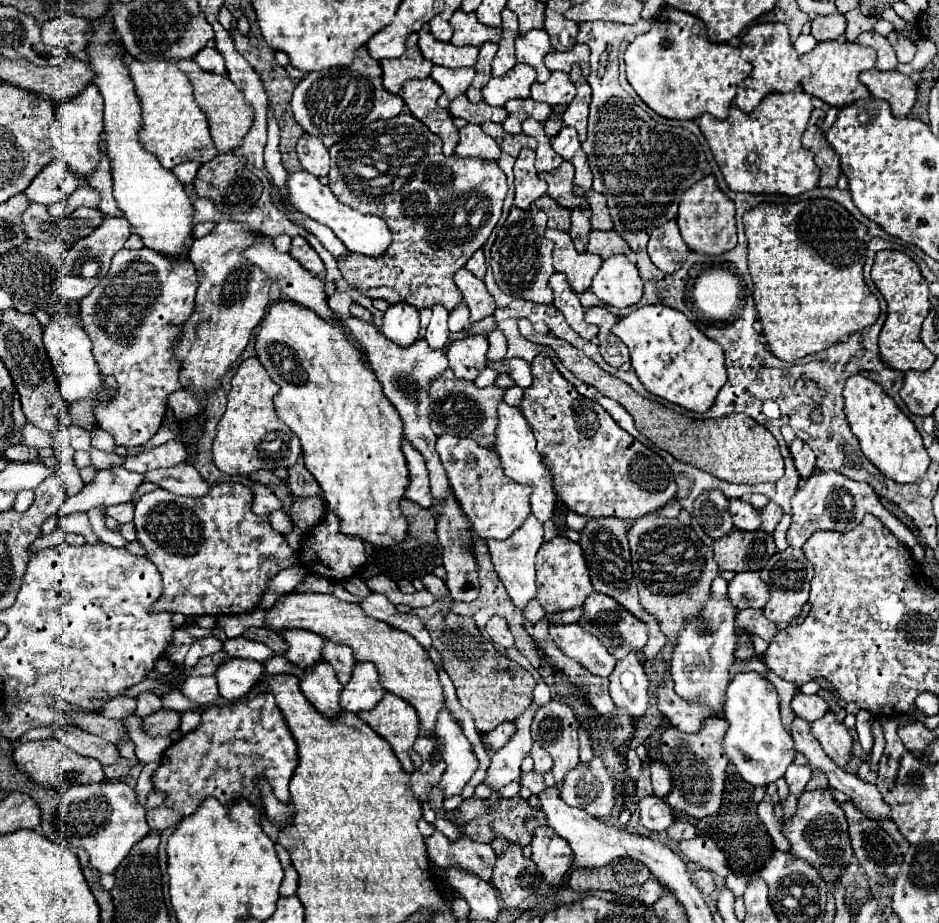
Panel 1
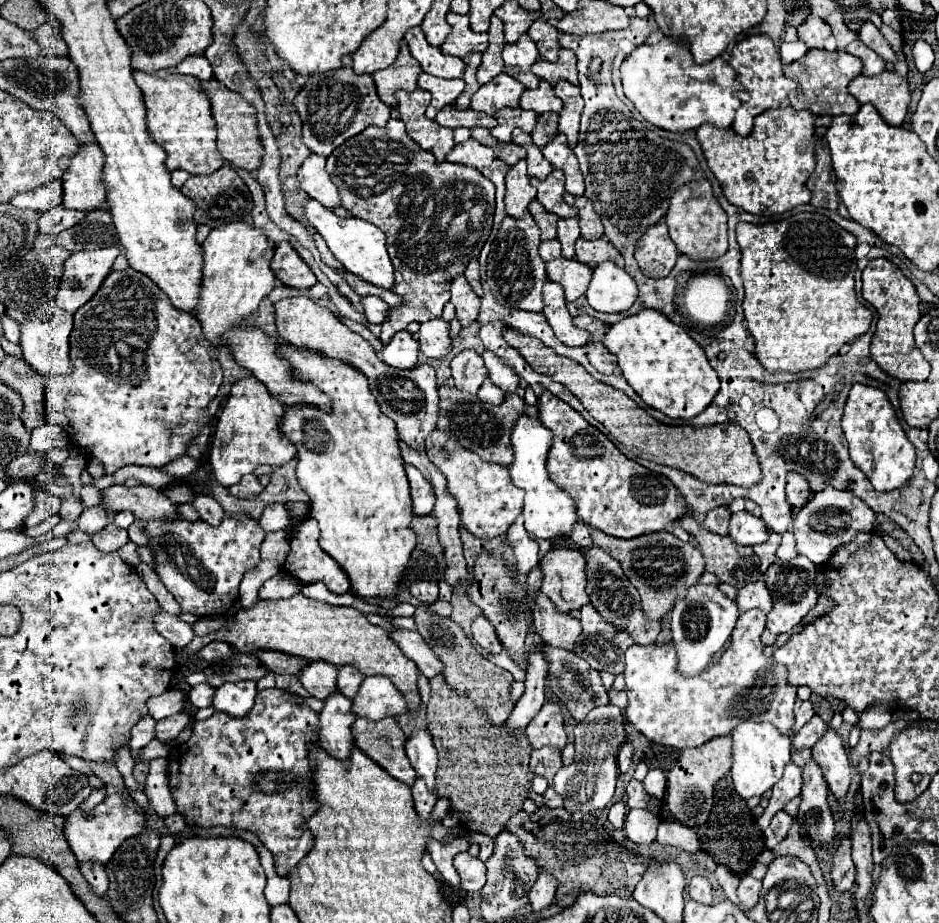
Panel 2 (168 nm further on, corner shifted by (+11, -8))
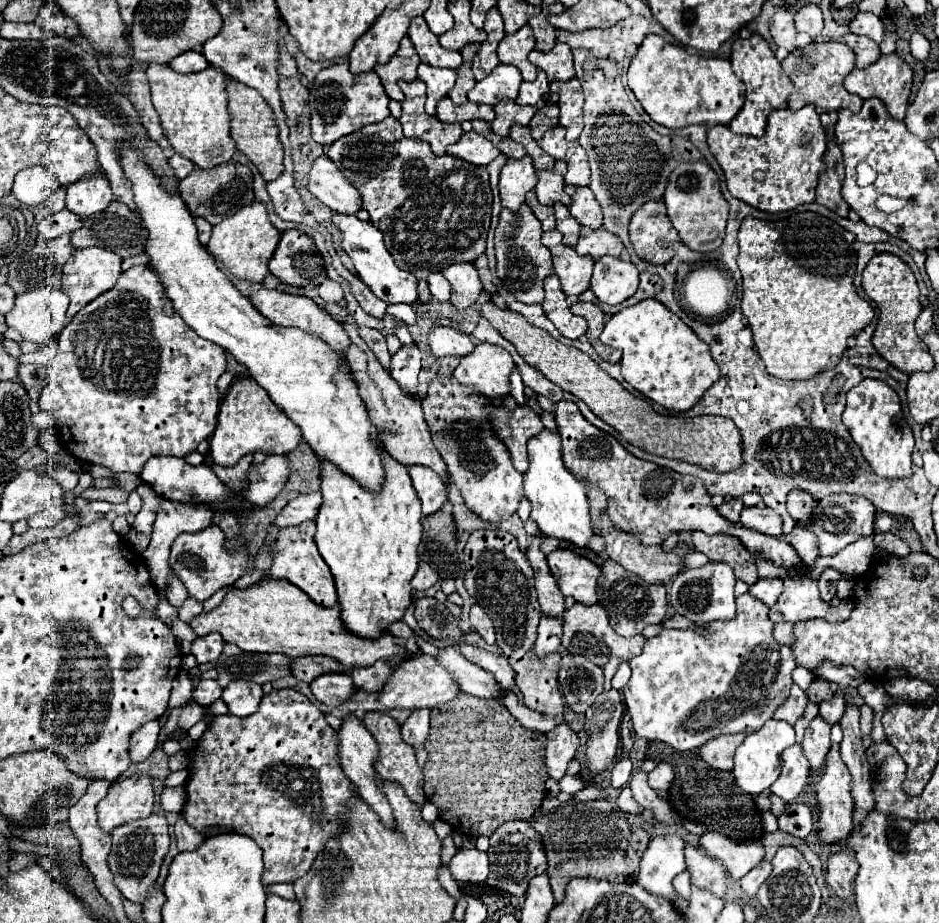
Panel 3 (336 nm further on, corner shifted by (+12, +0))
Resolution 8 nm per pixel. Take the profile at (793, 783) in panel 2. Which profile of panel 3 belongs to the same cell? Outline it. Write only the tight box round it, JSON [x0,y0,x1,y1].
[770,745,810,803]

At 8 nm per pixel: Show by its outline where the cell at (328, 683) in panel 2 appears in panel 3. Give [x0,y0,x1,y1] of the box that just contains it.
[310,673,356,707]

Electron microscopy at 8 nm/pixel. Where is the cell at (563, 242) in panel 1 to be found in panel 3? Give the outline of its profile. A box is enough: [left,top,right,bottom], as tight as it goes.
[542,231,594,297]

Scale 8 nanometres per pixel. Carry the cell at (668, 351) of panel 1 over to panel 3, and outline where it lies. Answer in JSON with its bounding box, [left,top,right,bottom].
[600,299,720,411]

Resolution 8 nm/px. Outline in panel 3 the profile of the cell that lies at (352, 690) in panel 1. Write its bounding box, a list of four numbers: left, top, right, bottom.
[378,655,458,709]

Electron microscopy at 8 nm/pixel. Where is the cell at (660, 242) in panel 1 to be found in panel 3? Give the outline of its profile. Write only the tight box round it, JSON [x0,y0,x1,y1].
[630,201,678,265]

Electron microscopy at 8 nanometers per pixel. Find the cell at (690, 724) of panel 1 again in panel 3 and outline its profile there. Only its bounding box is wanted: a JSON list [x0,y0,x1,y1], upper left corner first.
[622,593,796,751]

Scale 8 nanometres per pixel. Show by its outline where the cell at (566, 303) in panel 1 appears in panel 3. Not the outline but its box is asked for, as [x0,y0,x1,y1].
[542,275,588,339]

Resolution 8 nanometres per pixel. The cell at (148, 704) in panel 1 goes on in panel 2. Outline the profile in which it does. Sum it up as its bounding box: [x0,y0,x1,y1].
[131,715,155,763]

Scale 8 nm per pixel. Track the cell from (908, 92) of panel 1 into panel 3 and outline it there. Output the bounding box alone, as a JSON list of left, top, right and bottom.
[844,53,912,121]

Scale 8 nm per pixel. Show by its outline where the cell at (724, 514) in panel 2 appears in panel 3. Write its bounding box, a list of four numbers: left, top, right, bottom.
[716,499,744,523]

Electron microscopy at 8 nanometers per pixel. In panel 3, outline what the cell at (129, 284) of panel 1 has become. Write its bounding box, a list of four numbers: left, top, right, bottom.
[40,265,226,475]

